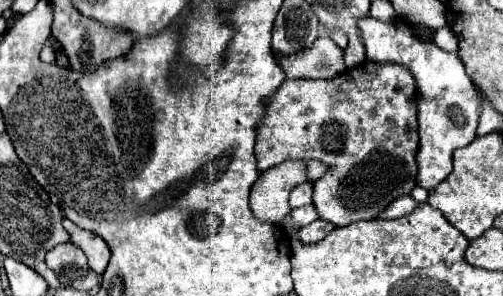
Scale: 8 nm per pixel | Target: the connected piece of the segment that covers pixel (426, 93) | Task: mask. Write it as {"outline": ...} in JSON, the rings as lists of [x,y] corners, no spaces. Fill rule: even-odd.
{"outline":[[[372,17],[358,19],[362,31],[366,57],[376,63],[400,63],[406,65],[418,85],[418,125],[420,125],[420,149],[418,161],[418,185],[434,189],[446,175],[452,173],[452,153],[458,147],[466,147],[476,139],[476,127],[480,117],[480,99],[474,83],[464,71],[458,55],[446,53],[434,41],[422,41],[402,19],[382,23]]]}

